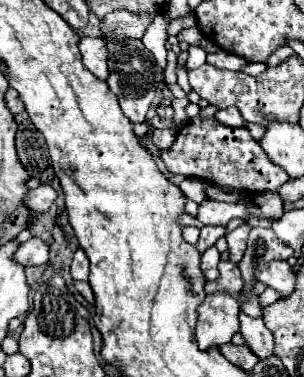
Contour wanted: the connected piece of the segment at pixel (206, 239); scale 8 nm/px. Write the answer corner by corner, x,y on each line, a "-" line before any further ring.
202,226
202,230
200,230
200,240
198,240
198,244
196,244
196,248
200,250
200,252
206,252
210,246
214,246
216,244
216,240
220,238
220,236
224,236
226,234
226,230
222,228
222,226

